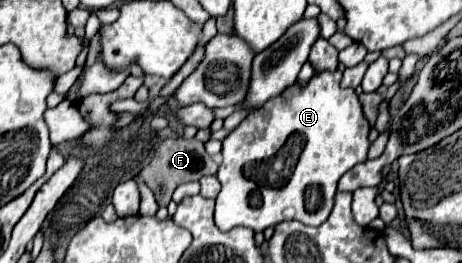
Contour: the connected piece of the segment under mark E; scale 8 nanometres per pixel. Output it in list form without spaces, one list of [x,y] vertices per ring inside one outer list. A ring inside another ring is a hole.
[[[337,70],[337,72],[321,72],[321,74],[315,74],[315,76],[307,82],[307,88],[303,88],[303,92],[291,92],[291,100],[283,100],[283,94],[279,94],[279,98],[273,98],[273,100],[265,102],[261,108],[257,108],[255,112],[251,112],[251,116],[247,116],[247,120],[243,120],[243,122],[223,140],[223,164],[221,164],[219,172],[217,172],[217,180],[221,182],[221,192],[219,192],[219,196],[217,196],[217,204],[215,204],[215,224],[217,224],[223,232],[227,232],[227,230],[231,230],[231,228],[235,228],[235,226],[245,226],[245,228],[251,228],[253,232],[263,232],[265,228],[277,226],[279,222],[285,222],[285,220],[297,220],[297,222],[303,222],[303,224],[307,224],[307,226],[321,226],[321,224],[327,220],[327,216],[329,216],[331,210],[333,210],[333,198],[335,198],[335,192],[337,192],[337,182],[339,182],[339,178],[341,178],[345,172],[349,172],[353,166],[357,166],[357,164],[361,164],[361,162],[367,160],[367,150],[369,150],[369,144],[371,144],[371,142],[369,142],[369,124],[367,124],[367,120],[365,120],[365,116],[363,116],[363,110],[361,110],[361,104],[359,104],[359,98],[357,98],[355,90],[353,90],[353,88],[341,88],[339,82],[341,82],[341,72],[339,72],[339,70]],[[287,142],[295,142],[295,144],[297,144],[297,150],[301,150],[299,156],[297,156],[295,168],[291,168],[291,178],[289,178],[289,174],[287,174],[287,178],[283,178],[283,182],[279,182],[279,186],[273,186],[273,182],[271,182],[271,186],[269,186],[269,184],[265,184],[265,164],[271,166],[273,162],[267,162],[267,160],[279,156],[279,152],[285,148]]]

